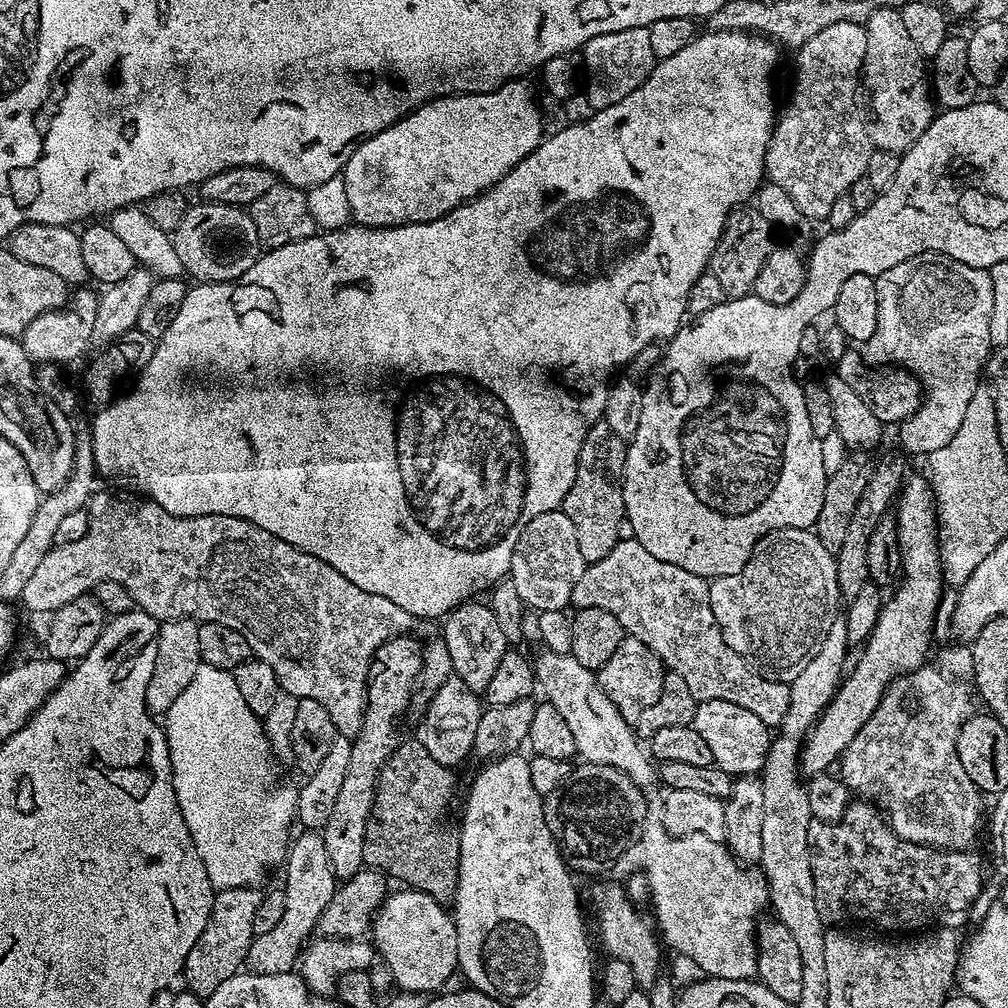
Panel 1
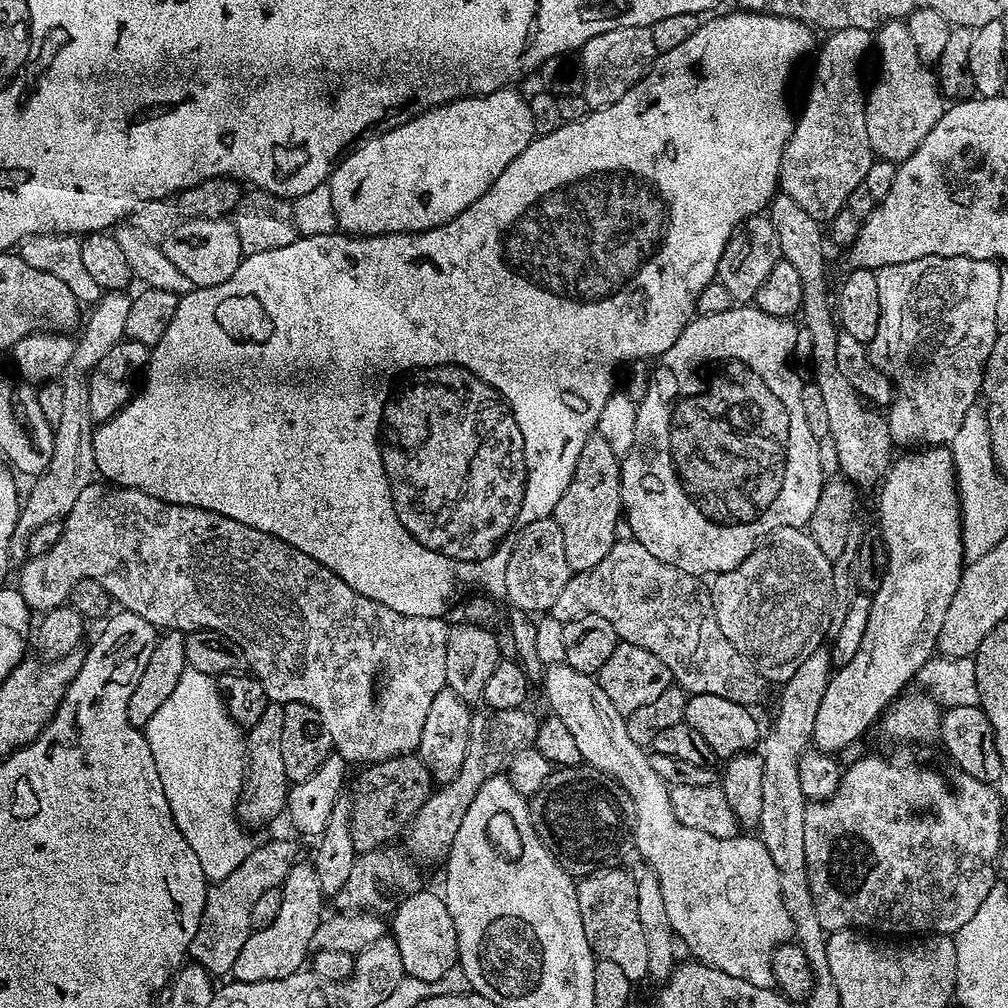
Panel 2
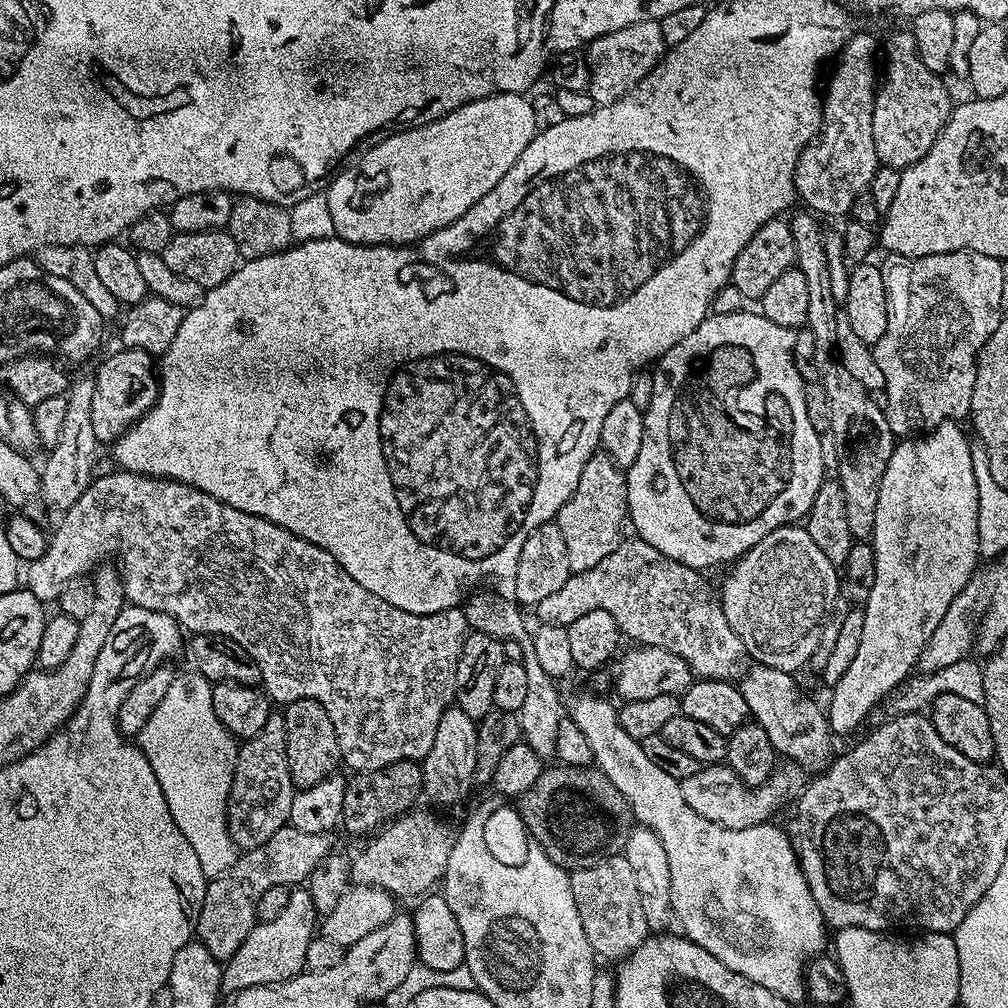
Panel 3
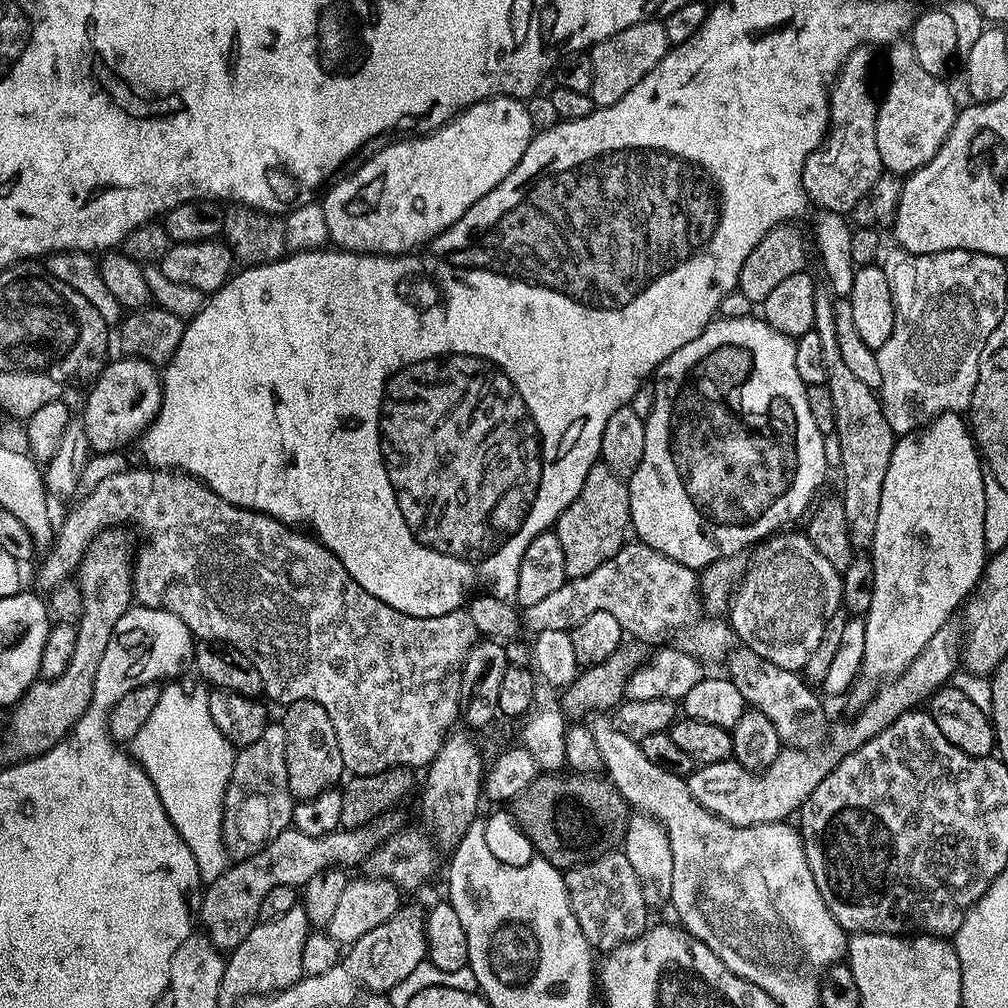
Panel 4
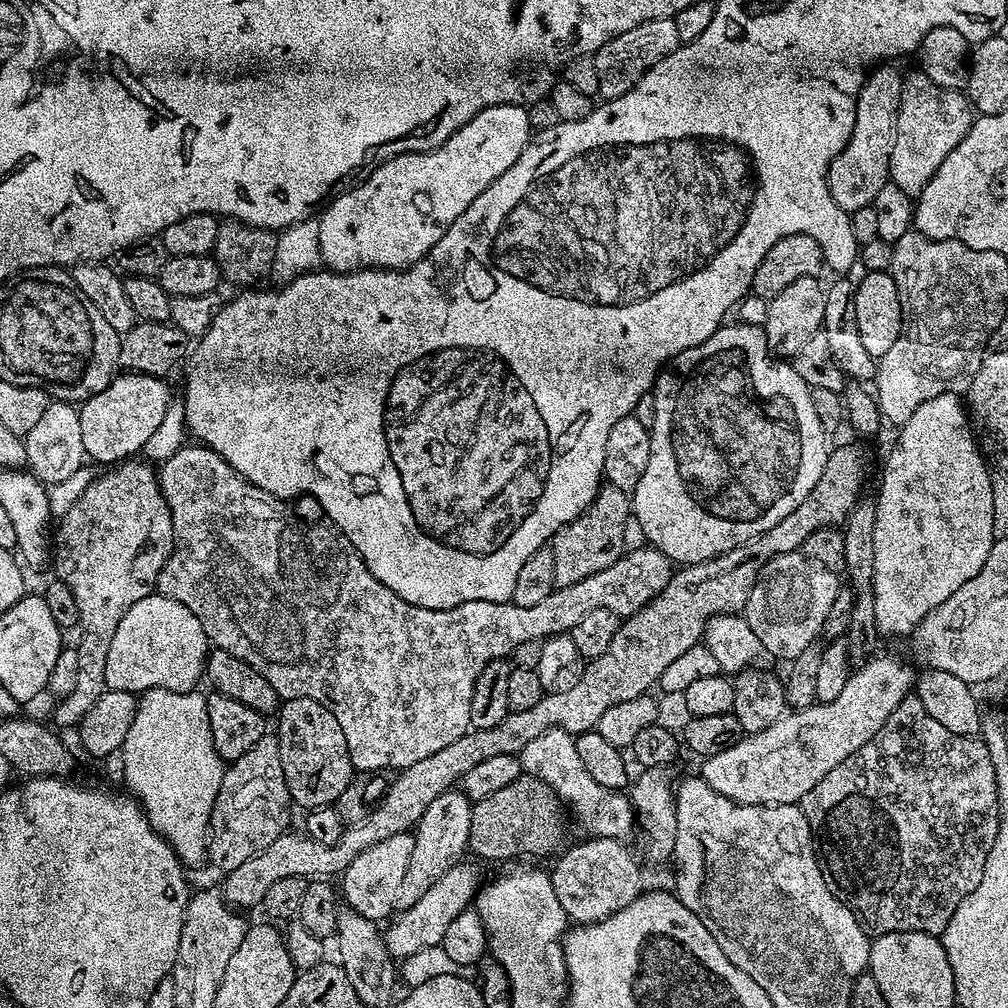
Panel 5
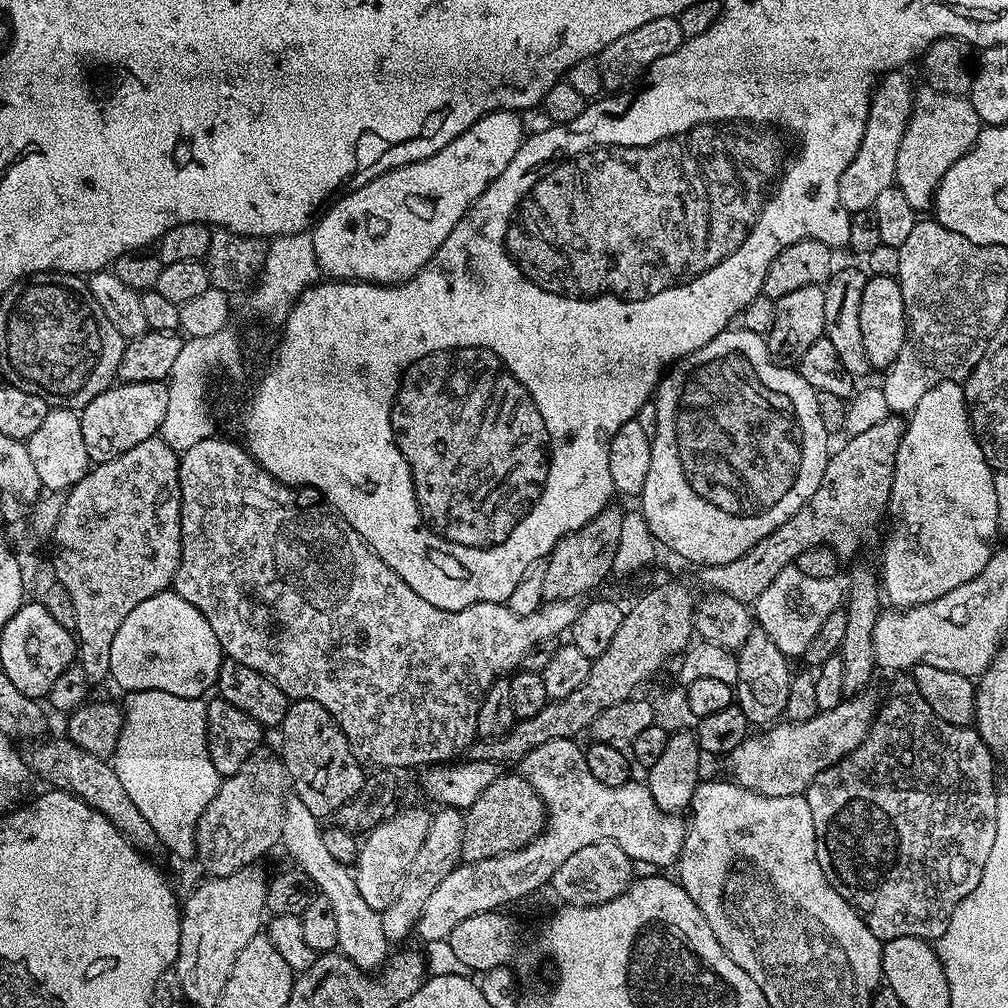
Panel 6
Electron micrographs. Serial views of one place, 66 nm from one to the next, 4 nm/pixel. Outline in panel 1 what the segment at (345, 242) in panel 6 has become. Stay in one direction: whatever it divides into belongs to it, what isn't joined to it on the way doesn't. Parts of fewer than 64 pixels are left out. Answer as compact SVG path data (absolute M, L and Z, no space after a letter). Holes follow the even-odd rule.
M523 79L509 80L493 92L470 92L429 100L377 136L359 141L342 173L352 220L365 228L395 228L398 224L430 222L442 218L459 204L467 204L498 183L540 145L544 136L537 101L534 96L532 100L532 92L524 83Z

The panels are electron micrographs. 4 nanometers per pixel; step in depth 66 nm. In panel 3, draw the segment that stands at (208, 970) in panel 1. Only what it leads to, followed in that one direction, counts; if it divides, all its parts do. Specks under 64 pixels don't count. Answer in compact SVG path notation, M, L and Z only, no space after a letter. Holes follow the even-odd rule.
M287 826L278 830L264 845L241 851L230 870L208 880L204 901L194 920L194 932L199 943L204 944L216 960L227 962L234 950L246 942L246 934L250 934L258 922L258 898L262 898L270 886L303 885L314 866L318 866L318 862L322 862L325 856L333 855L332 839L331 835L302 834L302 830Z

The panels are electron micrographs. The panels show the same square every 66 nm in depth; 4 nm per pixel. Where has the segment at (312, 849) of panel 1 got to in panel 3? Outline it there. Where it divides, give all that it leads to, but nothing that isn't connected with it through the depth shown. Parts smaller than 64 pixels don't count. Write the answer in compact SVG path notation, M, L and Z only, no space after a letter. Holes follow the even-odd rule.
M293 887L286 910L282 910L278 918L257 922L250 934L246 934L246 942L242 942L242 946L238 946L238 950L234 950L234 954L223 965L221 989L231 994L263 984L281 984L283 980L300 975L306 968L306 946L310 946L317 928L318 913L307 887Z

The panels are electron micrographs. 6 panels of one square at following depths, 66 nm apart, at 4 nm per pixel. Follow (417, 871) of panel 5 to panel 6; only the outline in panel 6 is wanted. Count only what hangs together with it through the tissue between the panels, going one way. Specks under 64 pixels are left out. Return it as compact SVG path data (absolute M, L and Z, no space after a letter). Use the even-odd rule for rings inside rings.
M441 807L432 812L430 830L426 830L426 842L422 842L418 855L414 857L404 885L398 890L394 902L390 902L388 909L380 913L382 934L386 934L390 942L404 940L416 932L416 923L420 921L420 915L430 899L430 894L434 894L434 890L438 890L438 882L442 882L442 878L446 878L446 874L450 874L450 870L454 870L456 865L461 863L463 829L464 812L461 809Z

